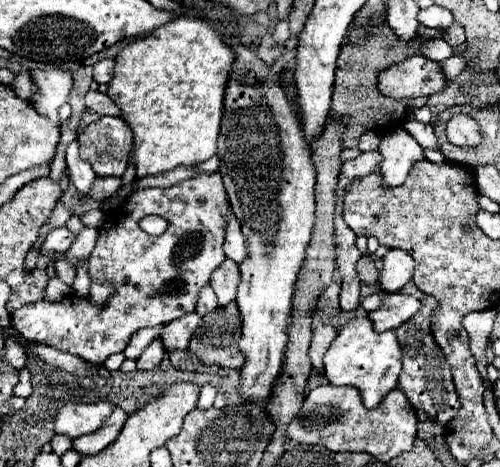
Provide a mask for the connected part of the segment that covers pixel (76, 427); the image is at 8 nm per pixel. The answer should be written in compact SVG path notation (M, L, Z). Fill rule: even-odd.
M98 400L98 402L76 402L76 404L66 404L60 408L56 414L56 432L66 434L70 438L78 438L82 434L96 432L104 420L112 414L114 404L110 400Z

